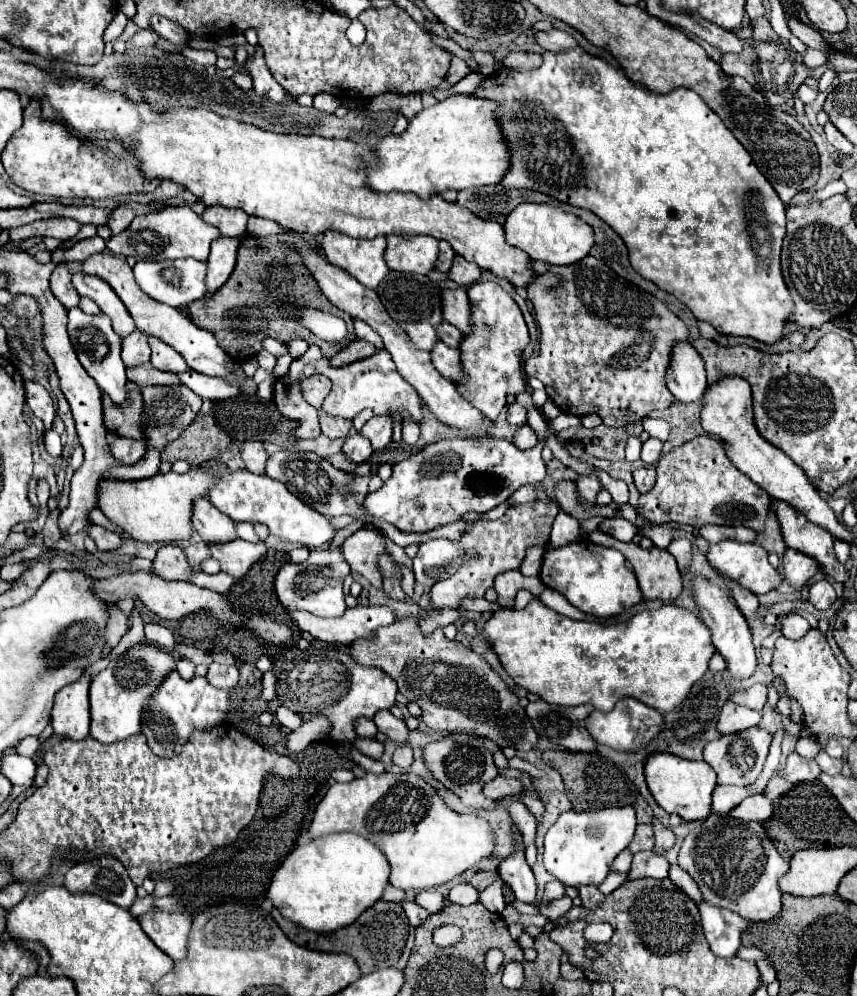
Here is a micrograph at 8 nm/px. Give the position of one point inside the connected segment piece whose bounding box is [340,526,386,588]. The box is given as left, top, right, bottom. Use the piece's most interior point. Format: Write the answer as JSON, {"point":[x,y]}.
{"point":[361,550]}

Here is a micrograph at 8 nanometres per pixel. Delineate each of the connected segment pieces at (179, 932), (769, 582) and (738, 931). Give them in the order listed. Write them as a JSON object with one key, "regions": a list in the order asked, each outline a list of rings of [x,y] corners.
{"regions":[[[[152,908],[152,912],[138,918],[142,930],[148,938],[172,960],[182,960],[186,956],[186,940],[192,926],[192,916],[188,912],[166,912]]],[[[736,540],[710,544],[706,552],[706,558],[716,572],[754,594],[770,592],[782,582],[782,576],[770,566],[766,556],[768,554],[762,546],[740,544]]],[[[700,902],[702,928],[710,944],[710,950],[720,958],[732,958],[740,948],[742,932],[750,928],[750,920],[738,916],[732,910]]]]}

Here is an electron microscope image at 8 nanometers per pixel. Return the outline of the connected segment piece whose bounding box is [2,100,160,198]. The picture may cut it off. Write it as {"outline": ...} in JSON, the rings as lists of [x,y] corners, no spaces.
{"outline":[[[30,100],[24,108],[24,124],[8,140],[2,164],[20,188],[56,198],[112,198],[132,192],[152,192],[160,184],[158,180],[144,178],[138,162],[118,142],[82,142],[62,124],[44,122],[36,100]]]}

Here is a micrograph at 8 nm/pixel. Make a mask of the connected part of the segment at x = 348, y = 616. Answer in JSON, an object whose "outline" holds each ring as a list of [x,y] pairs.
{"outline":[[[356,606],[348,608],[340,618],[320,618],[308,612],[290,612],[300,630],[310,632],[316,640],[350,646],[356,640],[372,638],[376,628],[396,620],[396,612],[388,606]]]}

